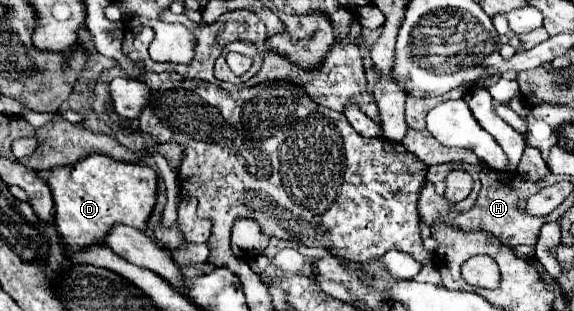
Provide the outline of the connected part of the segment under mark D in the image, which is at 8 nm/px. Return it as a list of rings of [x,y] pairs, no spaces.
[[[93,154],[93,156],[77,162],[75,166],[51,170],[47,184],[49,184],[53,200],[55,200],[55,224],[59,228],[59,234],[63,236],[67,246],[73,248],[75,252],[85,250],[89,246],[105,244],[105,236],[111,232],[111,228],[115,224],[127,224],[137,230],[145,230],[147,220],[157,202],[157,174],[153,168],[149,168],[145,164],[117,162],[105,154]]]

